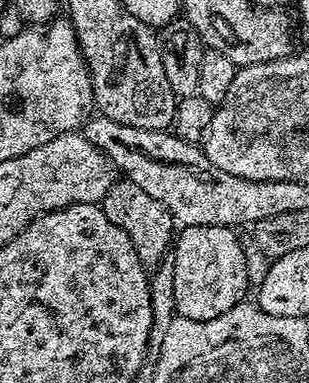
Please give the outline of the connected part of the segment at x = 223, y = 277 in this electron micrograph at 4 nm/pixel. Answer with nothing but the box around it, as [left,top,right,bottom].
[172,225,250,321]

